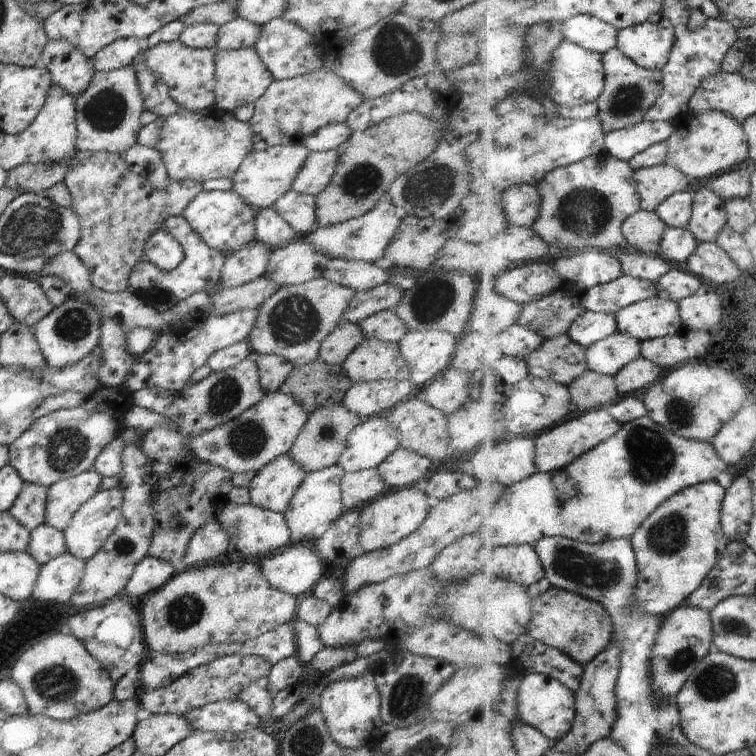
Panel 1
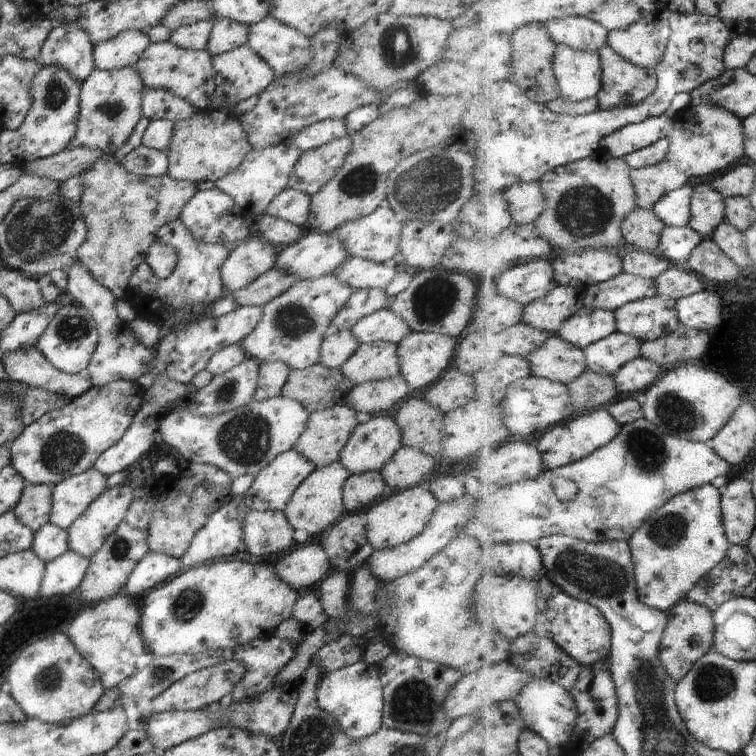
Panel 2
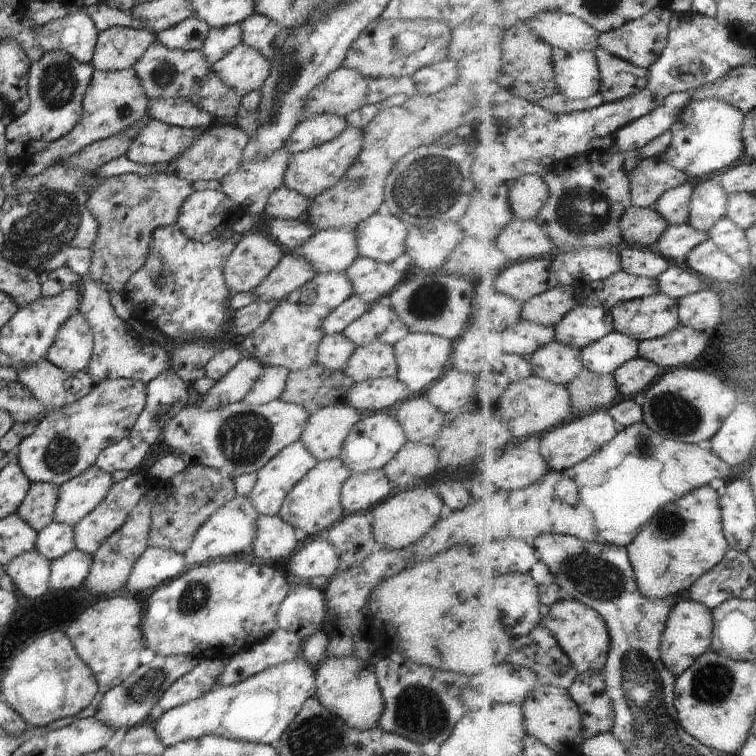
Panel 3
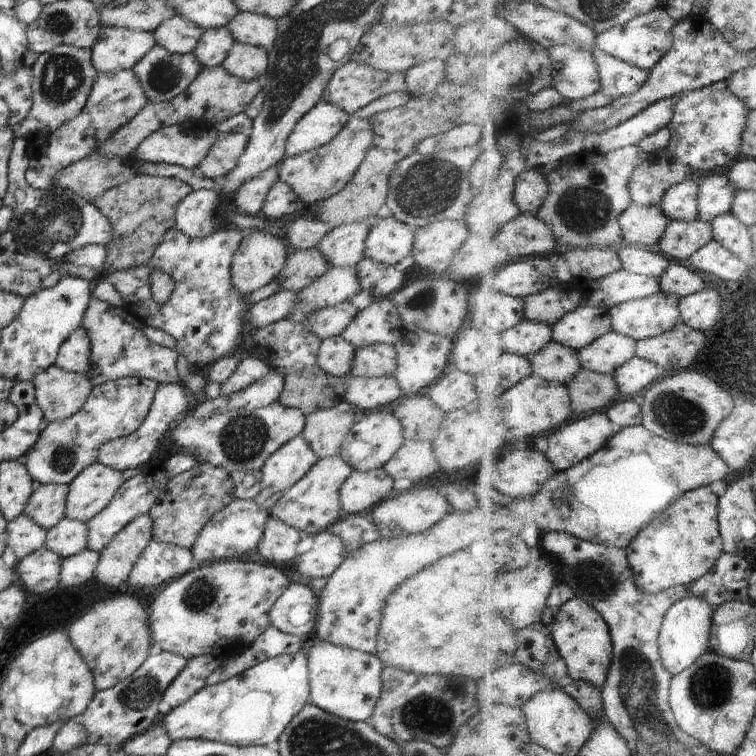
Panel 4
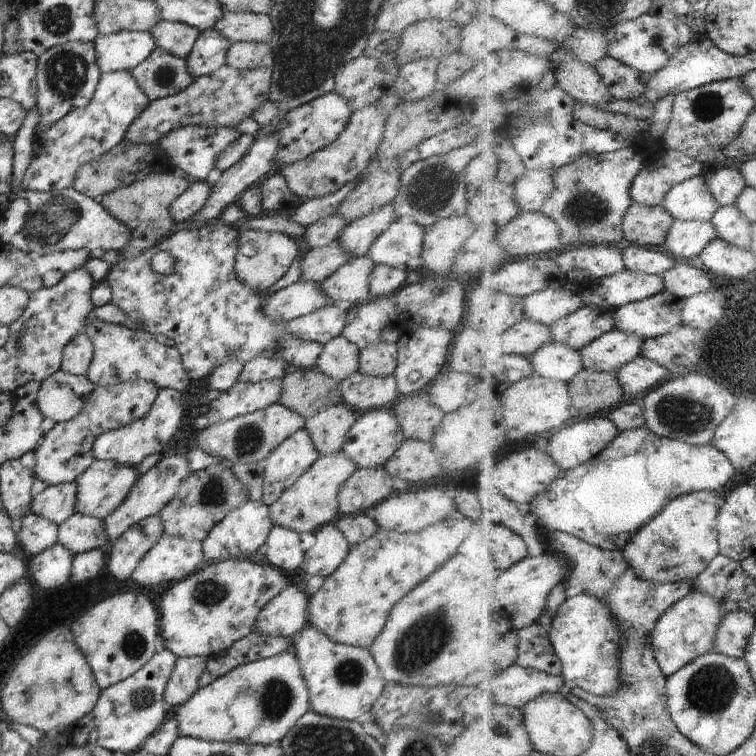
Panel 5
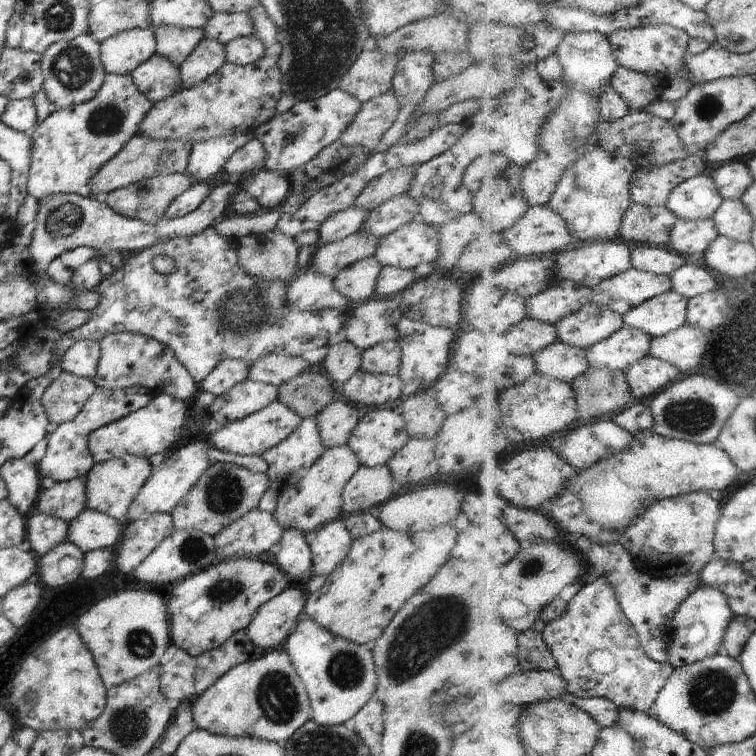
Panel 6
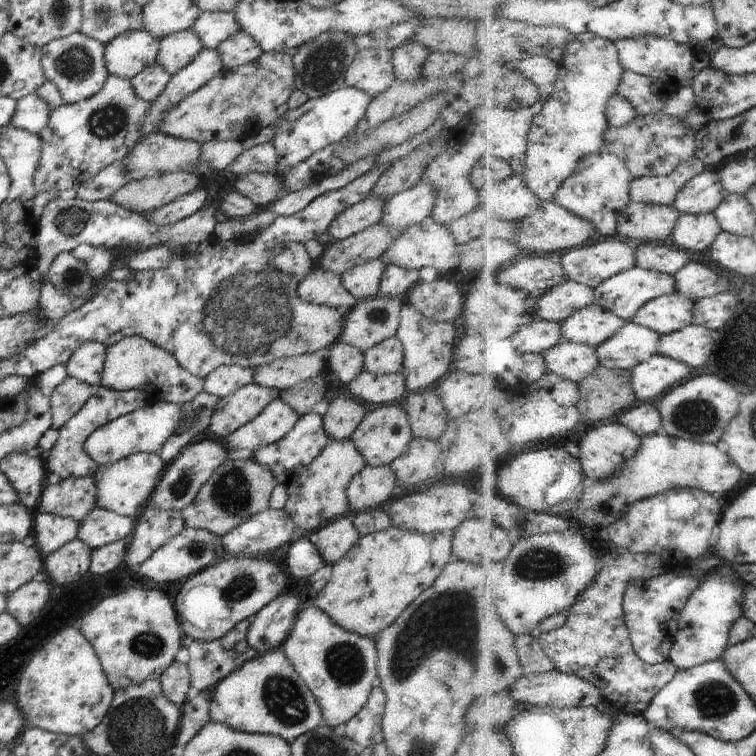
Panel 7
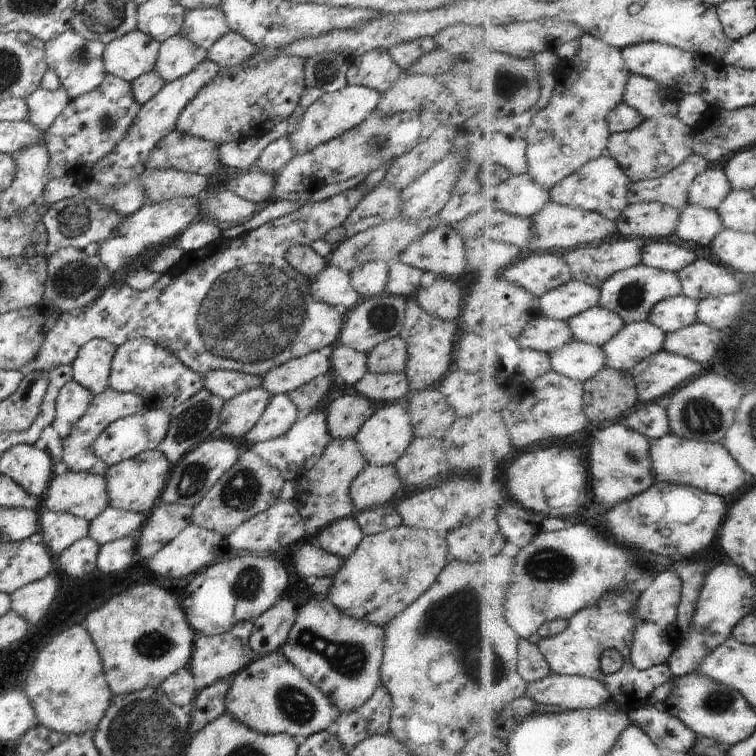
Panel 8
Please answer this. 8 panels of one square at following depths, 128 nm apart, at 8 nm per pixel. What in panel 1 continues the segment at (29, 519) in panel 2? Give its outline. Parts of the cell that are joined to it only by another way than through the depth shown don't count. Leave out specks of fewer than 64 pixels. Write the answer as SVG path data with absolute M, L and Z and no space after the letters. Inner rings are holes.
M24 481L15 504L7 510L22 526L32 531L45 522L47 487Z

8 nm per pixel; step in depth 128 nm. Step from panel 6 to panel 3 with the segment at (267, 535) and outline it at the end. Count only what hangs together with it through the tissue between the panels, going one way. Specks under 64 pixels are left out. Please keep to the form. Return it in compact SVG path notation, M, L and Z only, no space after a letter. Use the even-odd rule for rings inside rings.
M236 496L224 506L220 506L196 531L191 547L185 552L188 568L226 557L238 557L240 552L248 550L256 538L256 519L259 515L248 497Z

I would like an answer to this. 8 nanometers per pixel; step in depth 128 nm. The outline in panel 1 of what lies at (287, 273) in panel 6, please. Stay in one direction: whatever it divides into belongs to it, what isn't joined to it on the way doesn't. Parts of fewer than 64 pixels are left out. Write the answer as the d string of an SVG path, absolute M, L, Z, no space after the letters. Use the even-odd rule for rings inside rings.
M258 240L226 254L220 287L239 287L262 277L270 257L271 249Z

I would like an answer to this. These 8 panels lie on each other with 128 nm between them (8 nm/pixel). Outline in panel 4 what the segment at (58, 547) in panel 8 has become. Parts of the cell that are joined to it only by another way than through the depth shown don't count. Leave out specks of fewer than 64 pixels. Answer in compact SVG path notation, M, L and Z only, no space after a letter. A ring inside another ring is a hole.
M24 513L11 520L5 531L6 546L12 548L18 561L42 548L47 535L47 529L38 526Z

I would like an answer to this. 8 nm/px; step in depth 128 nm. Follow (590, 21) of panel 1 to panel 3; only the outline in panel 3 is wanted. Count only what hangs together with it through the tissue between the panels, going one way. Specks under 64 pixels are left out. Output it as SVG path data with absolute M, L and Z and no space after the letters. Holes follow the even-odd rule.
M542 11L536 20L530 22L530 26L554 49L598 51L602 44L601 30L584 20L584 17Z

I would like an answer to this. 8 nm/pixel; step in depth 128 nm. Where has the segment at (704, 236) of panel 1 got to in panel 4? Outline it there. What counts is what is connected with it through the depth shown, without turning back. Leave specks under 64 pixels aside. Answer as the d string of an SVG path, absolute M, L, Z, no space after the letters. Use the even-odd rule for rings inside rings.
M712 174L701 182L700 208L701 218L707 223L713 223L719 216L733 212L737 195L737 186L726 174Z

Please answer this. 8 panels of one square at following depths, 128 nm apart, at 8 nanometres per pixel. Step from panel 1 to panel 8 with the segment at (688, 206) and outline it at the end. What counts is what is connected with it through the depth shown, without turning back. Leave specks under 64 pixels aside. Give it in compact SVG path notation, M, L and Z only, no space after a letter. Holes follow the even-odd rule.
M709 168L691 186L689 204L719 210L733 189L725 169Z

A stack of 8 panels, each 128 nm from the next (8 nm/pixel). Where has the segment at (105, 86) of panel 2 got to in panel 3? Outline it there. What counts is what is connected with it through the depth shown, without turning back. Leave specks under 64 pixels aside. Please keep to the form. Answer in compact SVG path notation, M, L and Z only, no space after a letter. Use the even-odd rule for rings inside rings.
M94 69L83 98L83 111L78 124L62 138L34 154L32 160L23 167L25 176L33 177L48 167L61 164L64 157L70 156L93 142L119 135L142 121L146 116L149 98L145 95L141 80L135 70L106 71Z

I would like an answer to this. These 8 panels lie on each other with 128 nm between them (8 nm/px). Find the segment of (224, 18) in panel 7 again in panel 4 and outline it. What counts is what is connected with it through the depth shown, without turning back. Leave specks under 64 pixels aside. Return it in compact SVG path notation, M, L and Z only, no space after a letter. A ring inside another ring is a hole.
M240 11L226 27L235 41L267 51L272 48L277 37L277 20L258 13Z

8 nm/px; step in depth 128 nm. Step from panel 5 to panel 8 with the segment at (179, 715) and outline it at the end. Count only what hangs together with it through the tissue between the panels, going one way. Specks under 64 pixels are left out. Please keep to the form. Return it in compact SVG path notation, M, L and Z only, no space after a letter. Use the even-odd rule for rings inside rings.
M274 651L261 655L258 660L240 669L232 676L224 697L224 714L232 715L246 727L260 734L273 735L276 733L289 734L293 739L300 740L326 731L340 715L339 710L330 702L330 699L314 686L282 653Z

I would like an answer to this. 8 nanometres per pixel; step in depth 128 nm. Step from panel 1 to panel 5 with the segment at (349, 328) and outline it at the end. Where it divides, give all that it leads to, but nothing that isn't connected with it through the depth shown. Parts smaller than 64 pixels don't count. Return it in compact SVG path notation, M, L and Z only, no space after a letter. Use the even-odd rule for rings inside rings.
M342 335L323 344L315 364L318 371L339 382L356 372L358 365L359 348Z

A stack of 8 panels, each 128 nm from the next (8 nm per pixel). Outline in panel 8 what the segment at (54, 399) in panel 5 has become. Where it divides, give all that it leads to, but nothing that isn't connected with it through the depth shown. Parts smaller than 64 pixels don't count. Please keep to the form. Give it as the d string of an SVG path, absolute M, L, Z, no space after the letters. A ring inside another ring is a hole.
M74 379L60 389L55 402L55 419L51 425L59 432L62 442L68 436L72 425L86 412L93 396L93 392Z

